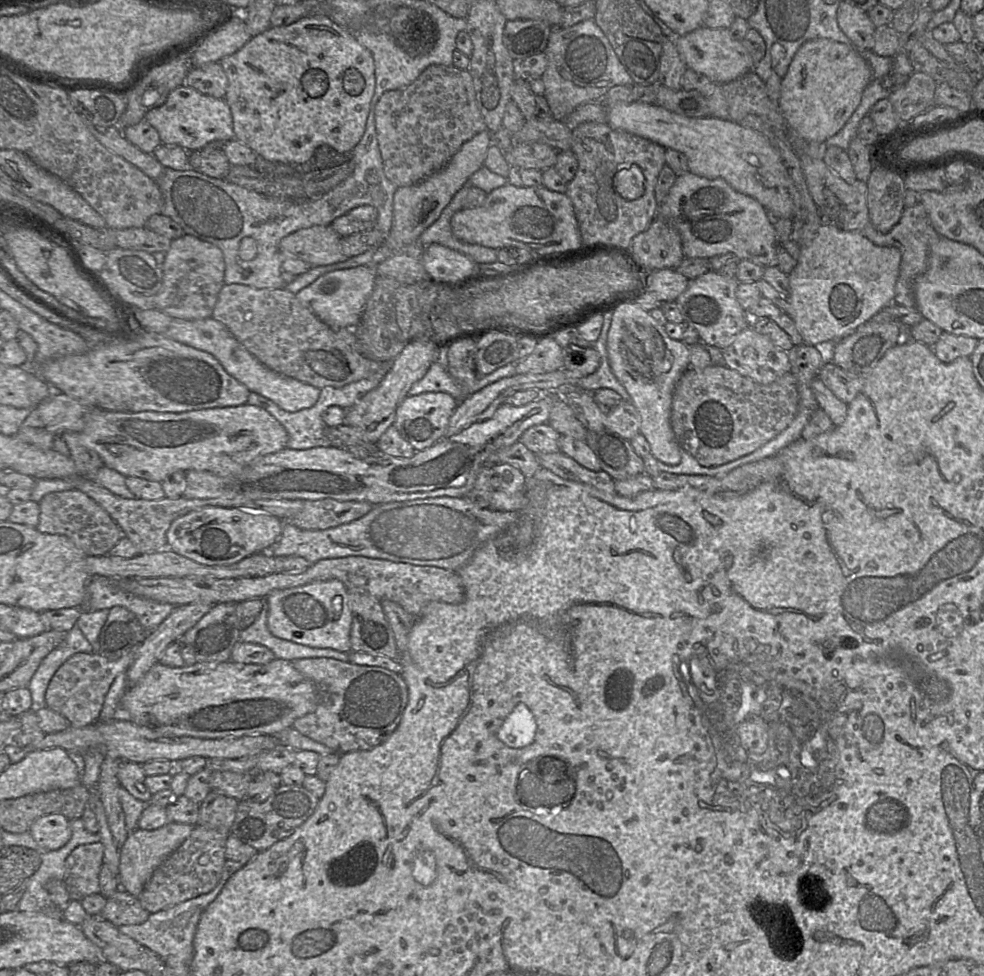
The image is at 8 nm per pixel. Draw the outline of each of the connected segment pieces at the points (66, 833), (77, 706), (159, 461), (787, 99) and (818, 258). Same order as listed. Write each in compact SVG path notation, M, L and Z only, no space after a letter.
M48 814L35 820L29 833L44 851L58 850L72 836L70 820L61 814Z
M139 645L128 649L118 660L108 660L98 653L79 652L55 672L45 693L46 706L65 717L74 727L85 727L98 721L104 698L115 678L125 673L133 662Z
M249 404L182 413L152 411L124 412L88 408L81 443L96 452L104 466L125 477L134 476L162 482L176 471L207 471L226 477L238 474L253 460L286 448L288 434L282 424L266 410Z
M815 38L806 41L794 55L781 80L778 106L789 129L805 143L823 142L844 127L871 80L871 67L852 44Z
M824 222L810 244L800 247L797 264L788 275L790 295L789 313L803 338L804 344L816 345L838 341L853 333L875 314L894 303L895 284L899 276L901 252L893 246L878 246L857 231L843 230Z

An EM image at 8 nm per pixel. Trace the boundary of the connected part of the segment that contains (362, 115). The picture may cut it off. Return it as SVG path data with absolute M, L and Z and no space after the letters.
M315 12L286 26L270 26L264 32L252 37L240 50L224 57L219 63L228 80L224 100L231 110L234 138L248 146L264 161L268 163L301 164L306 162L320 146L327 145L337 152L350 153L361 140L375 91L374 60L371 52L362 46L350 31L334 23L325 12Z

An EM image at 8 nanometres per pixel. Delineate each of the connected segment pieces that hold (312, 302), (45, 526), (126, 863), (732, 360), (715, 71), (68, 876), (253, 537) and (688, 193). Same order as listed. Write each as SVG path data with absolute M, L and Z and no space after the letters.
M368 265L334 270L321 275L309 286L297 292L295 296L334 331L340 328L355 329L373 290L375 279L375 270Z
M79 490L47 494L39 505L40 516L36 529L42 533L67 536L87 556L106 555L123 535L121 528L108 512Z
M169 822L155 830L136 829L130 832L120 848L119 888L138 897L155 869L190 836L192 830L190 824Z
M752 326L742 330L732 343L721 351L725 366L759 384L770 384L780 376L790 372L791 369L787 352L776 347L767 335L758 333Z
M702 26L692 32L674 38L675 46L687 68L708 77L716 84L724 84L753 71L752 58L743 42L736 40L727 28Z
M101 841L76 847L65 863L64 883L71 901L100 893L99 874L104 860Z
M205 506L192 510L174 519L166 533L167 549L204 565L229 565L254 553L267 551L281 535L283 521L278 517L260 511L241 507Z
M690 171L676 177L665 199L658 205L657 217L663 218L681 236L684 258L707 258L732 253L763 267L777 266L777 240L772 217L754 198L733 189L724 179L709 179Z

